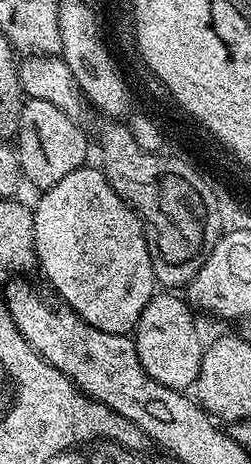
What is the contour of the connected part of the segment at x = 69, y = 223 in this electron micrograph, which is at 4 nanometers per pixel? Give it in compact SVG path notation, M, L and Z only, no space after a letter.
M84 165L78 167L73 173L69 173L69 177L61 177L61 181L57 181L57 185L46 188L42 192L43 195L39 199L39 204L33 207L33 237L35 238L35 251L38 259L38 270L43 270L45 278L51 282L51 287L56 291L58 298L67 306L73 308L79 316L89 325L93 325L93 329L101 329L105 333L117 333L118 335L127 335L134 332L137 321L141 317L141 313L145 309L145 305L157 293L157 280L153 273L153 265L149 257L149 245L147 238L143 232L143 222L140 221L134 211L128 207L124 199L115 192L109 185L109 181L104 177L102 170L98 166Z

